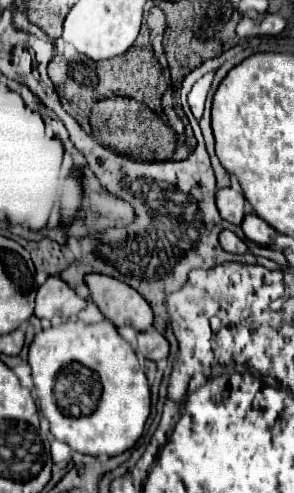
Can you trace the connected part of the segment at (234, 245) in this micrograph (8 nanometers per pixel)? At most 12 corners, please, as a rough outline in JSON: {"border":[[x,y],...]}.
{"border":[[223,229],[219,243],[227,253],[245,253],[243,243],[233,231]]}

